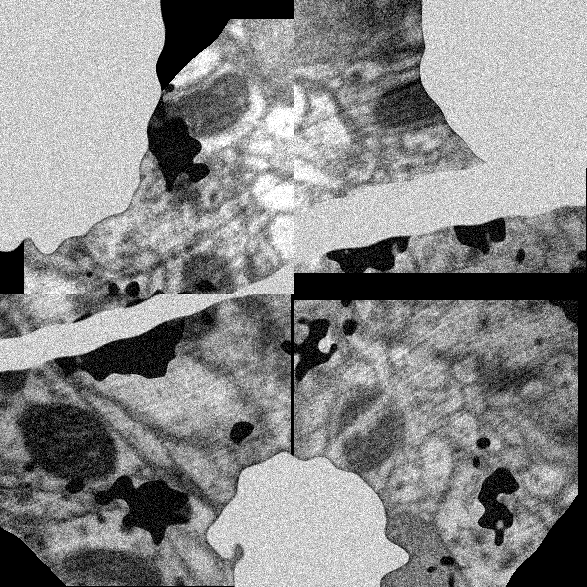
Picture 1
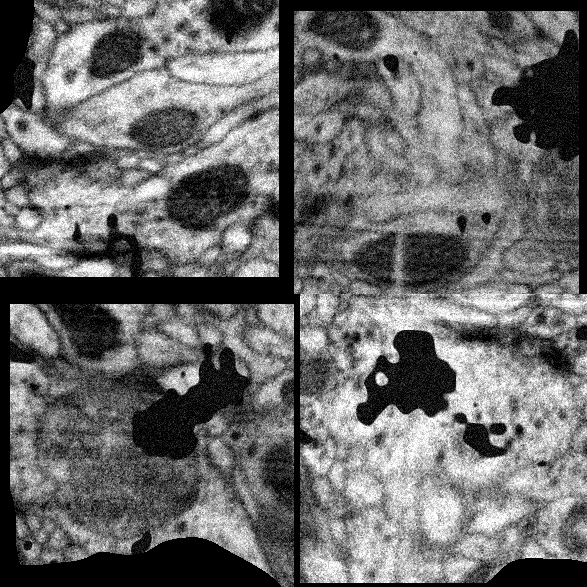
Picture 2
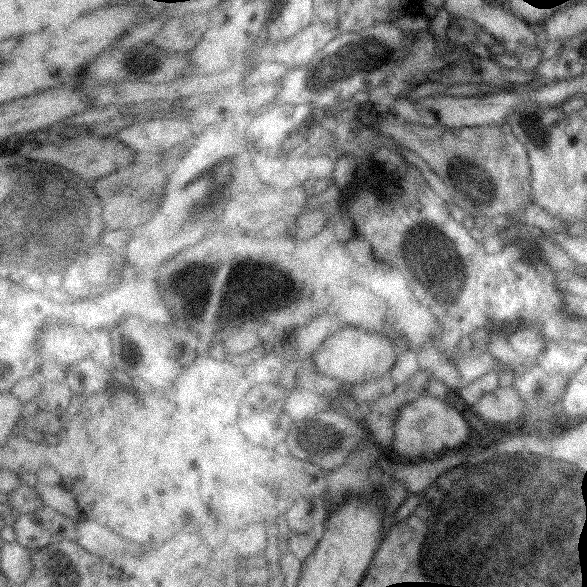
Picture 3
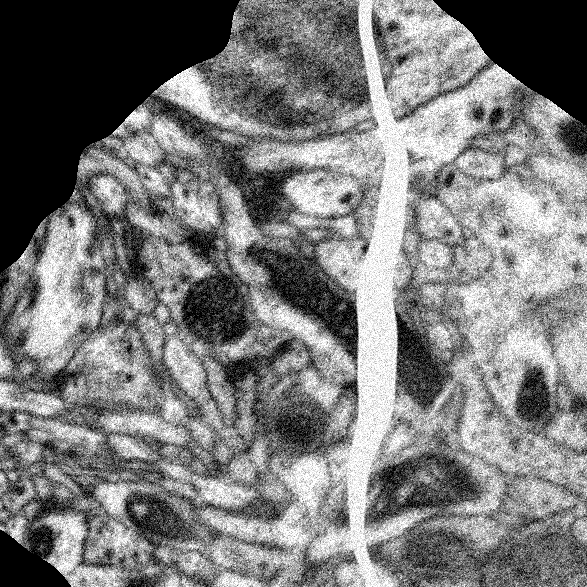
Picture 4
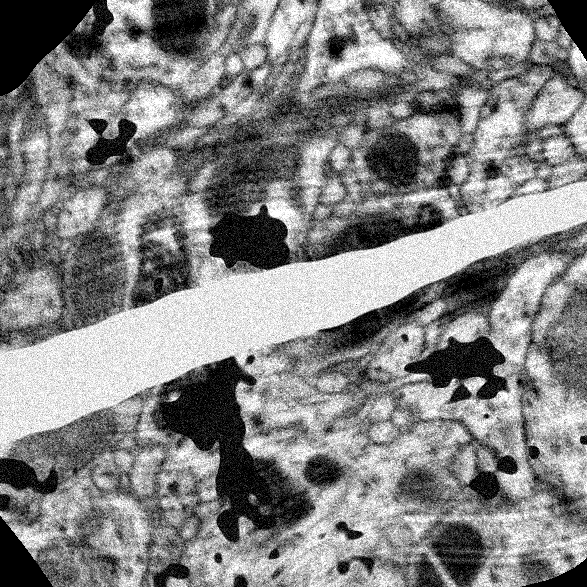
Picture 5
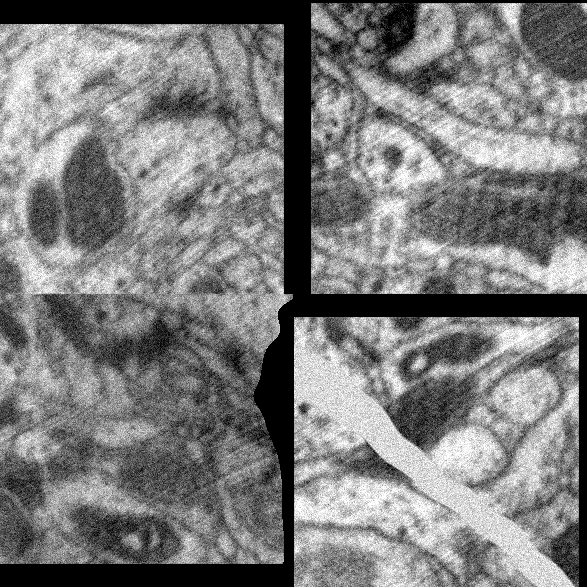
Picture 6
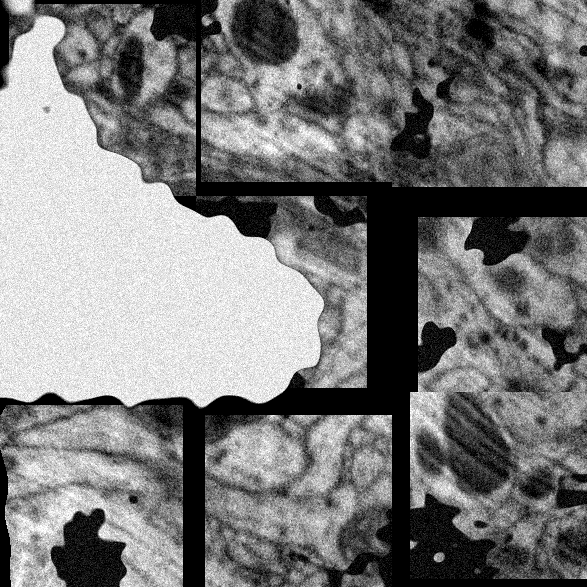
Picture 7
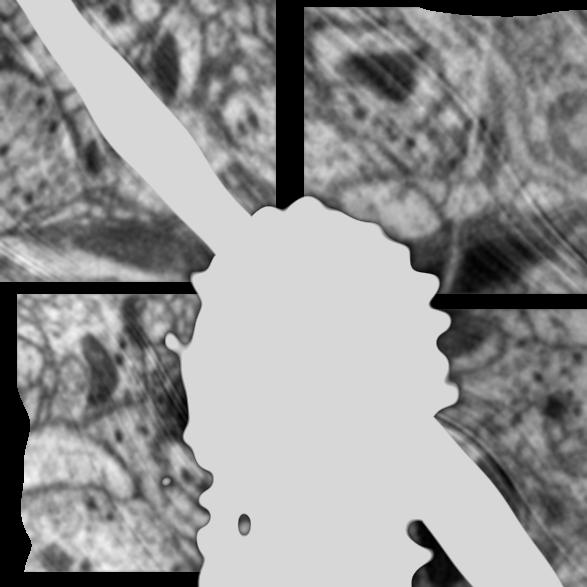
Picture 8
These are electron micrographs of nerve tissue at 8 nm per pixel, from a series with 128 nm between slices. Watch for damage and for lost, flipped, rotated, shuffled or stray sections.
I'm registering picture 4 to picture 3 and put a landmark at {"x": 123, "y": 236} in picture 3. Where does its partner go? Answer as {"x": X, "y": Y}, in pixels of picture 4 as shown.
{"x": 475, "y": 507}

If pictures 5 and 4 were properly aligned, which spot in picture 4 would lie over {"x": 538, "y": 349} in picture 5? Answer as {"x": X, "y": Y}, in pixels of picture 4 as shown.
{"x": 333, "y": 116}

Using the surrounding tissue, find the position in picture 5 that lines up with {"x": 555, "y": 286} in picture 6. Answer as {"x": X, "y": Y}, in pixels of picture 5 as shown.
{"x": 308, "y": 227}

